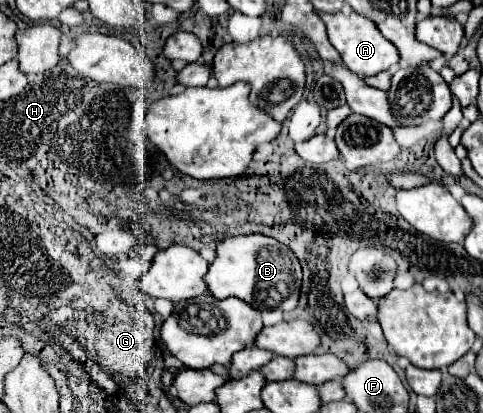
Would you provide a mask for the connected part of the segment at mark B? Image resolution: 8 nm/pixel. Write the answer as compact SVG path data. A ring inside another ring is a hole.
M231 236L217 244L217 258L205 276L207 288L215 298L229 298L235 292L247 292L245 300L261 310L293 310L301 290L301 266L297 256L281 242L269 236Z

